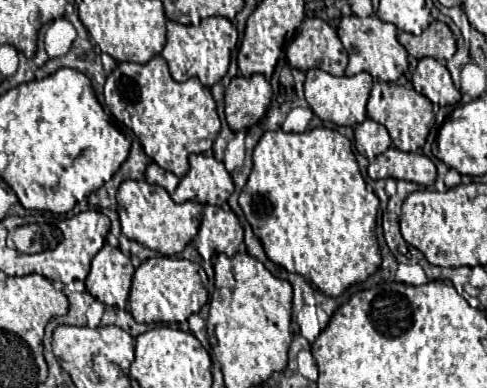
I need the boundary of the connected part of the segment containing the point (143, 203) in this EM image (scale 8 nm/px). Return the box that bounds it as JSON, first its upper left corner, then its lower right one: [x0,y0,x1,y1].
[117,180,201,256]

